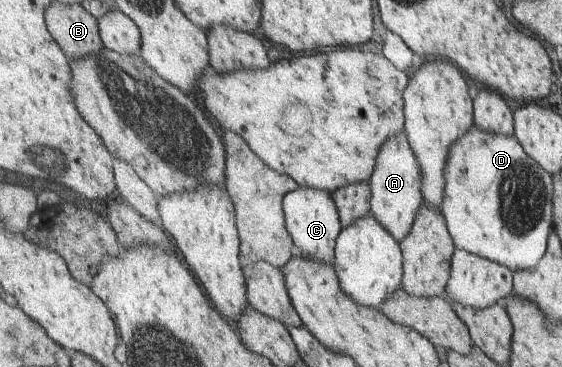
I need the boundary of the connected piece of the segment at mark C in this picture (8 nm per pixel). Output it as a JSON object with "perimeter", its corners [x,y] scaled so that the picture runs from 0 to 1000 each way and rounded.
{"perimeter":[[[534,507],[528,518],[509,531],[504,542],[504,564],[512,629],[521,646],[534,698],[544,698],[553,708],[566,708],[578,719],[594,719],[600,651],[607,638],[610,613],[593,529],[584,518],[555,507]]]}

